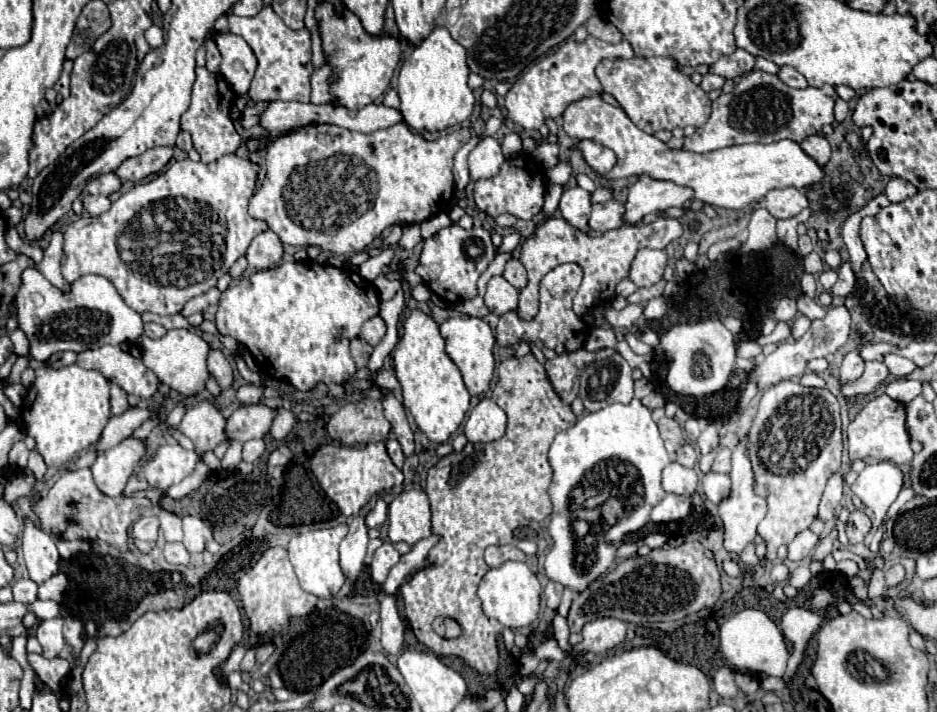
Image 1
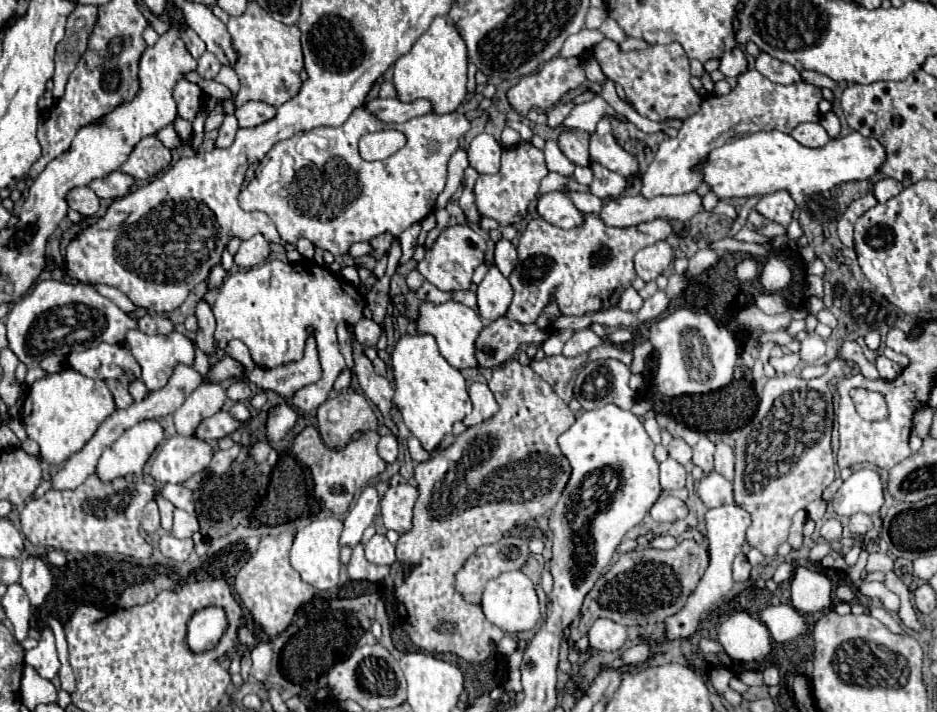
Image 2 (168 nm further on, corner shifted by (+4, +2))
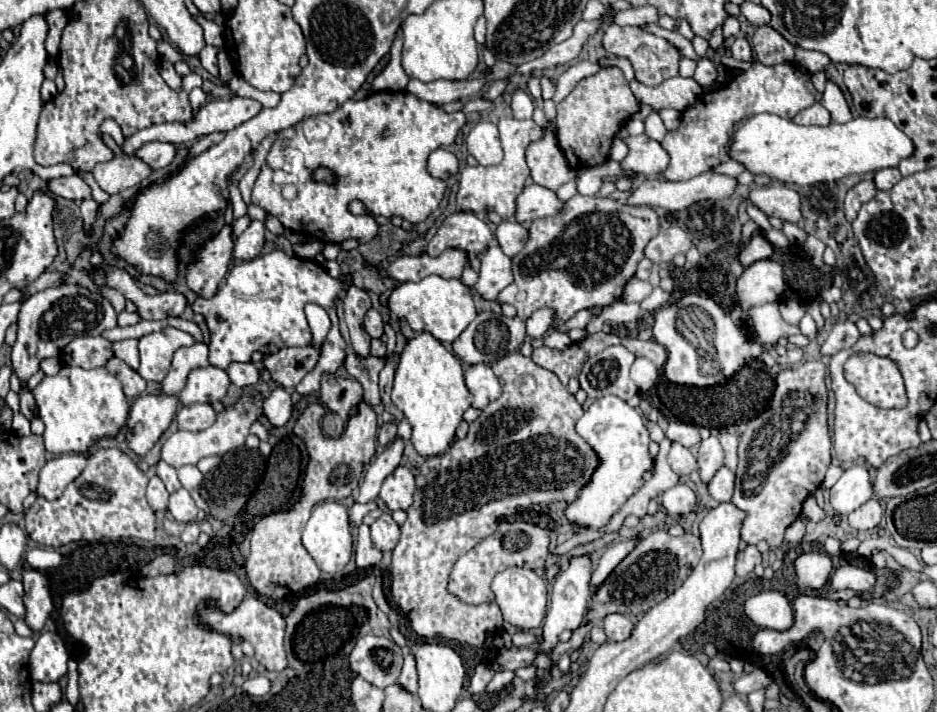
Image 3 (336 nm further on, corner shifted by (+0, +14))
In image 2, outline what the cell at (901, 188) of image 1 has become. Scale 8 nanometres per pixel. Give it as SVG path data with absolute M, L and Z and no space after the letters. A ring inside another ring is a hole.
M881 178L875 186L873 186L873 194L877 198L877 202L887 202L889 198L897 196L903 190L903 184L893 180L893 178Z

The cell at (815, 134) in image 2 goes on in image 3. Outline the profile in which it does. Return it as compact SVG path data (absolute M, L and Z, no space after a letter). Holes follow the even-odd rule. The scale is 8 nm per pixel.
M815 102L813 106L801 110L801 112L793 118L793 122L801 124L801 126L809 126L809 124L813 124L813 126L827 126L827 124L831 122L831 114L829 114L819 102Z

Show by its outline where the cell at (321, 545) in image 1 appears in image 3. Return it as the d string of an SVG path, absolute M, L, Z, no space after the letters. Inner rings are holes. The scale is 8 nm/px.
M323 502L313 508L313 514L303 530L303 546L309 552L309 556L315 560L319 570L323 572L337 572L345 568L345 564L351 558L353 552L353 540L349 530L349 516L347 508L339 502Z

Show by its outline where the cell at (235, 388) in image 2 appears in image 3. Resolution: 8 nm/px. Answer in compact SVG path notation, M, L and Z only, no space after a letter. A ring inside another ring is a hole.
M235 362L233 366L227 368L227 374L229 374L229 380L237 386L237 388L245 388L245 386L253 386L257 384L259 380L259 372L257 368L249 362L249 364L239 364Z

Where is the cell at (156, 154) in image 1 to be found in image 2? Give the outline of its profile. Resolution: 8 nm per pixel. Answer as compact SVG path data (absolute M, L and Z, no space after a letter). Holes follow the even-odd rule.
M147 136L133 148L127 162L121 166L121 172L137 180L149 180L163 172L165 168L169 168L169 164L171 150L165 148L155 136Z

